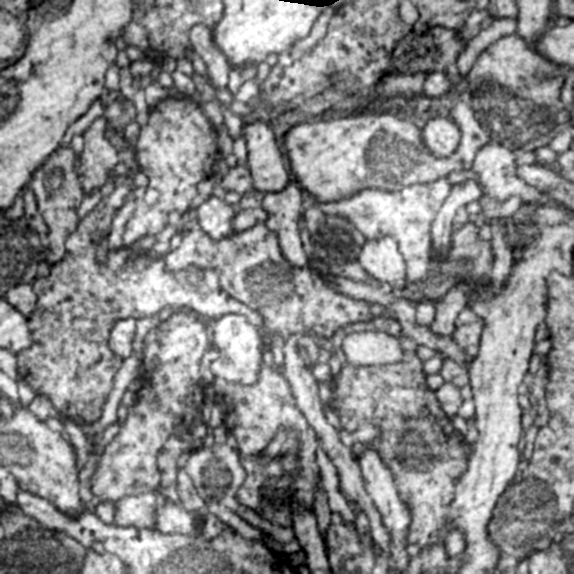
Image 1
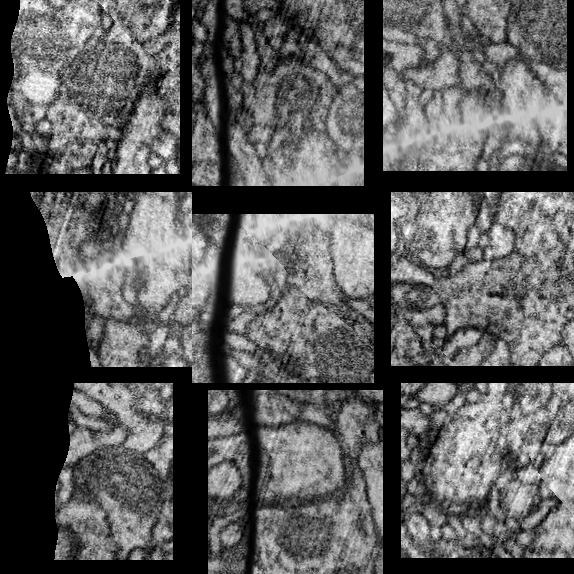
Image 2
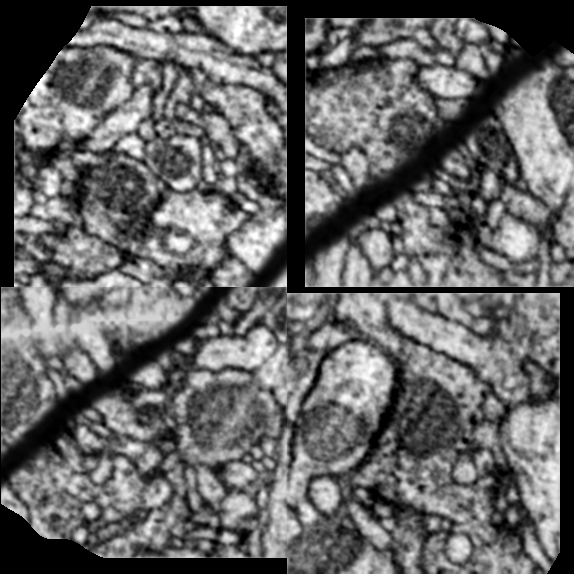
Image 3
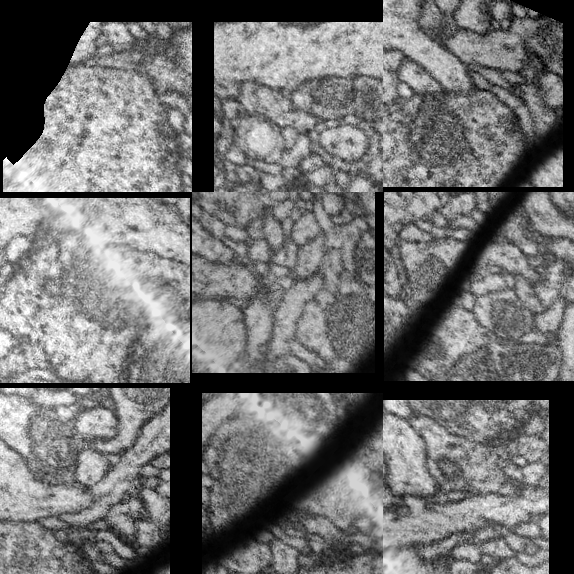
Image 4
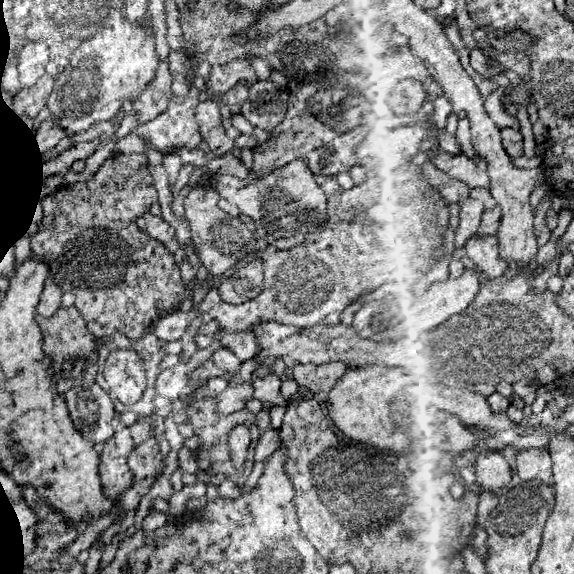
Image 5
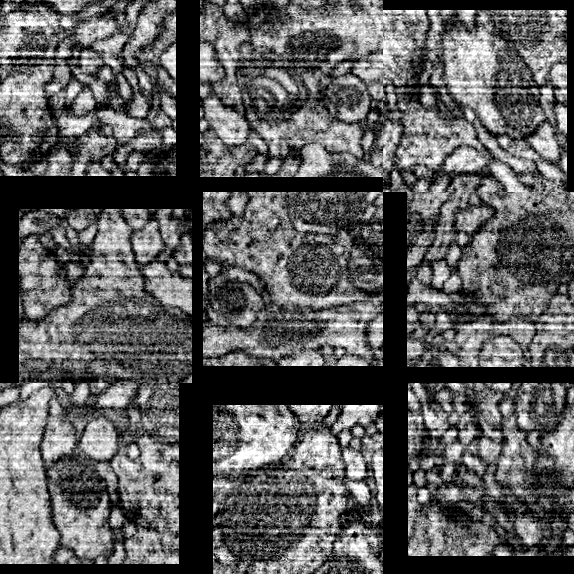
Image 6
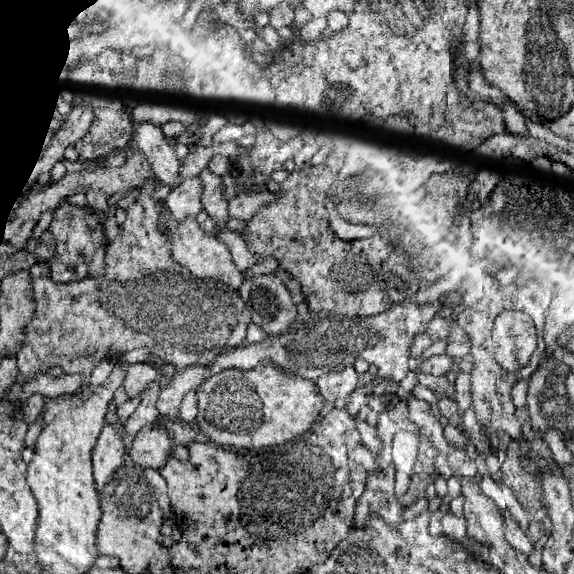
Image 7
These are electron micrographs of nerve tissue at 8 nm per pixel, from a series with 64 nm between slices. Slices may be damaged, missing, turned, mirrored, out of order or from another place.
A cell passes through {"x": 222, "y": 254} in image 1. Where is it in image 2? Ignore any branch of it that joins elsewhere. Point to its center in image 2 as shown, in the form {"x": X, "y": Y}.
{"x": 318, "y": 334}

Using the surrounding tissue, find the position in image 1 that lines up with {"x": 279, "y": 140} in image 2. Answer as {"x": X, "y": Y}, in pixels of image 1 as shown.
{"x": 291, "y": 448}

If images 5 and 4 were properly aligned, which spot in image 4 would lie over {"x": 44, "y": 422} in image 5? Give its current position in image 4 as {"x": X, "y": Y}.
{"x": 324, "y": 46}

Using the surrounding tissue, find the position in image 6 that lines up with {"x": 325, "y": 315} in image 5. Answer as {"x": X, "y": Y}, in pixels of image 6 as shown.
{"x": 291, "y": 301}

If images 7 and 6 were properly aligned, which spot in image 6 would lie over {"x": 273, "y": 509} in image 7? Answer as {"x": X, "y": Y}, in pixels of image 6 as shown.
{"x": 256, "y": 531}

